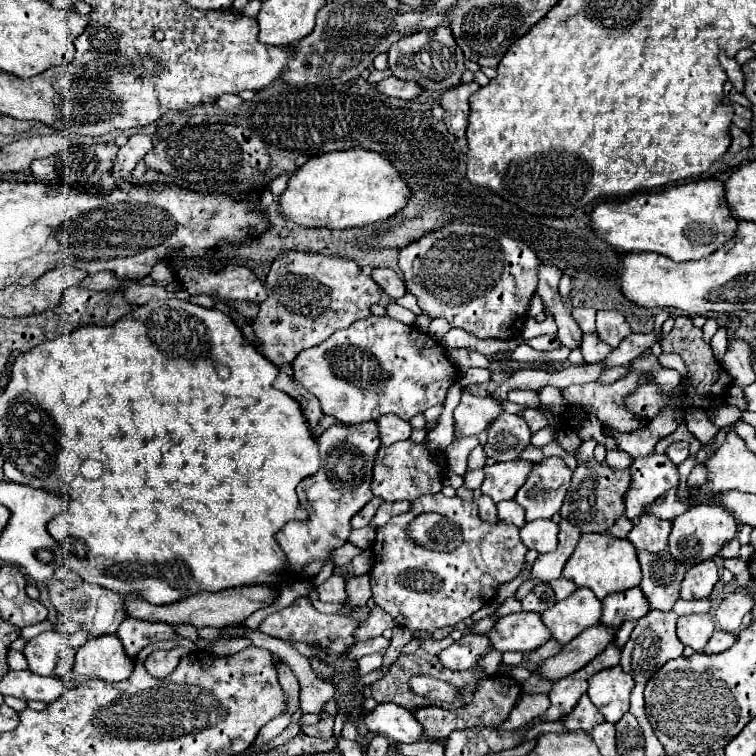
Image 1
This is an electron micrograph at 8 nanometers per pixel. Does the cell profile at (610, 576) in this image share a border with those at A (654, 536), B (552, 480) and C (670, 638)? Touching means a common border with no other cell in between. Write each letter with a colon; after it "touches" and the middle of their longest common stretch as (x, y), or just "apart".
A: touches (631, 543)
B: apart
C: apart

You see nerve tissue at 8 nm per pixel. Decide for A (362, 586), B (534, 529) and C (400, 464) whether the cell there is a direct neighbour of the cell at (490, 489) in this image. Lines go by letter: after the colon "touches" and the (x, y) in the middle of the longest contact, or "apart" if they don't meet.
A: apart
B: apart
C: apart

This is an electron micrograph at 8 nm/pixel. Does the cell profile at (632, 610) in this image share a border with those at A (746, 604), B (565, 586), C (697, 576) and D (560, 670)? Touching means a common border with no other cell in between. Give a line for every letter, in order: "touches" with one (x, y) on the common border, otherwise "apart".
A: apart
B: apart
C: apart
D: touches (608, 626)

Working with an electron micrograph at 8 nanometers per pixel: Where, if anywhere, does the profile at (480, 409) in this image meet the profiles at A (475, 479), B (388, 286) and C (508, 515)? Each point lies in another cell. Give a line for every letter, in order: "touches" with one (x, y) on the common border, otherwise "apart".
A: apart
B: apart
C: apart

